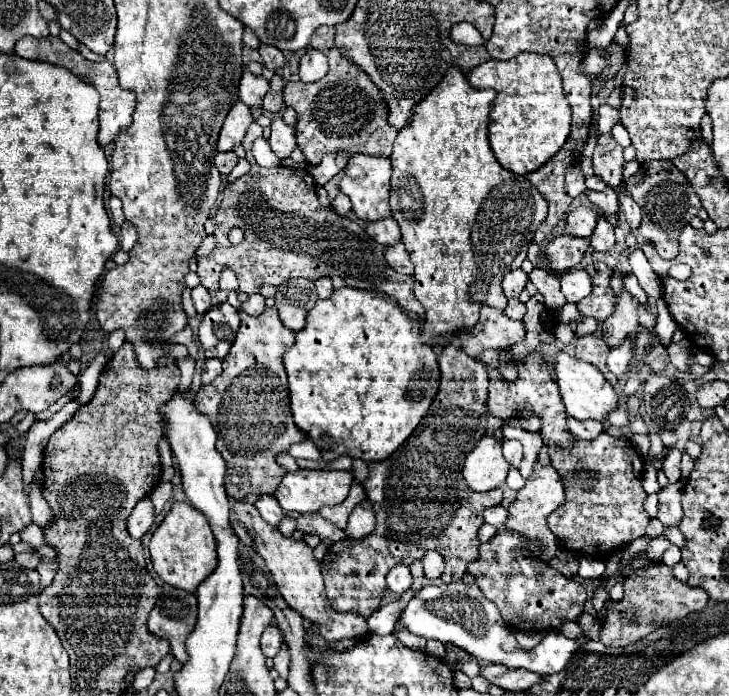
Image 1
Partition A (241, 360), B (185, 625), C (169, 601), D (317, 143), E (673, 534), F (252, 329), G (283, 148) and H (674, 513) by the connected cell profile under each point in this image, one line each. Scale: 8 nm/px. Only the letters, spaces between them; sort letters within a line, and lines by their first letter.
A F
B C
D
E
G
H

